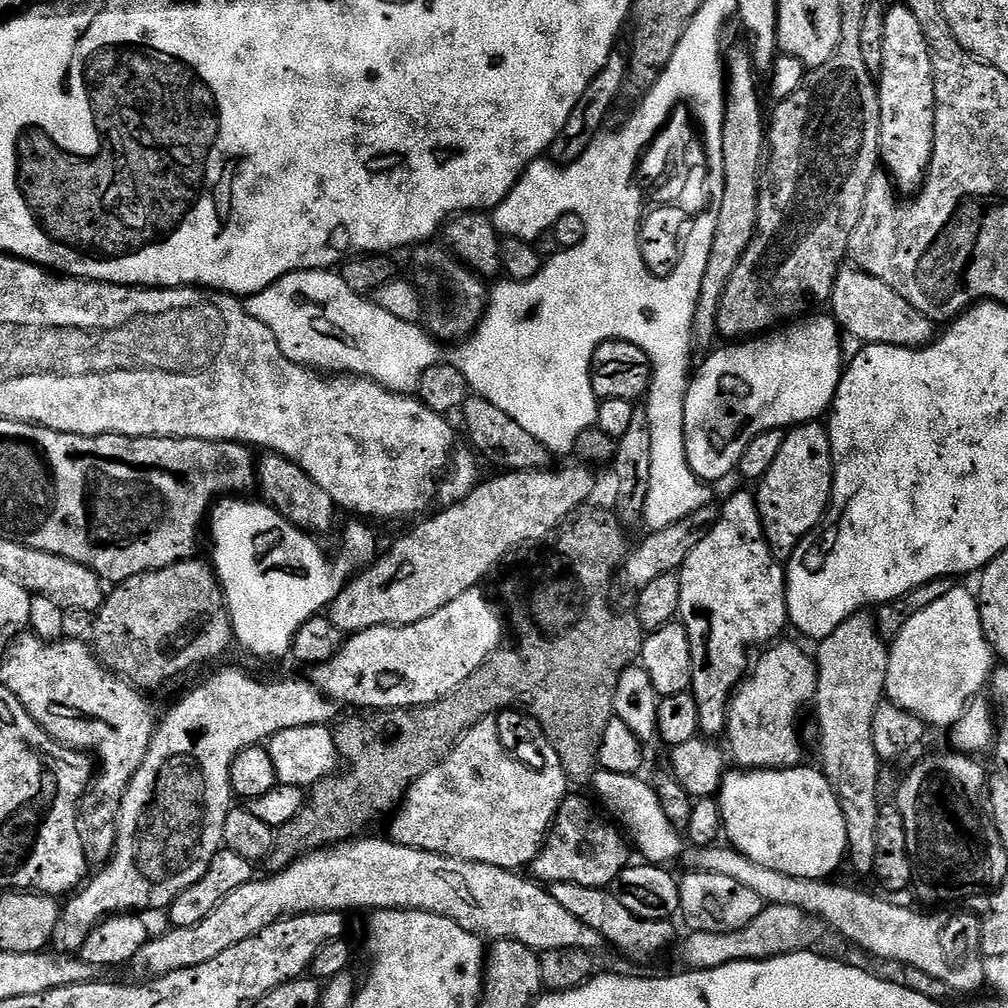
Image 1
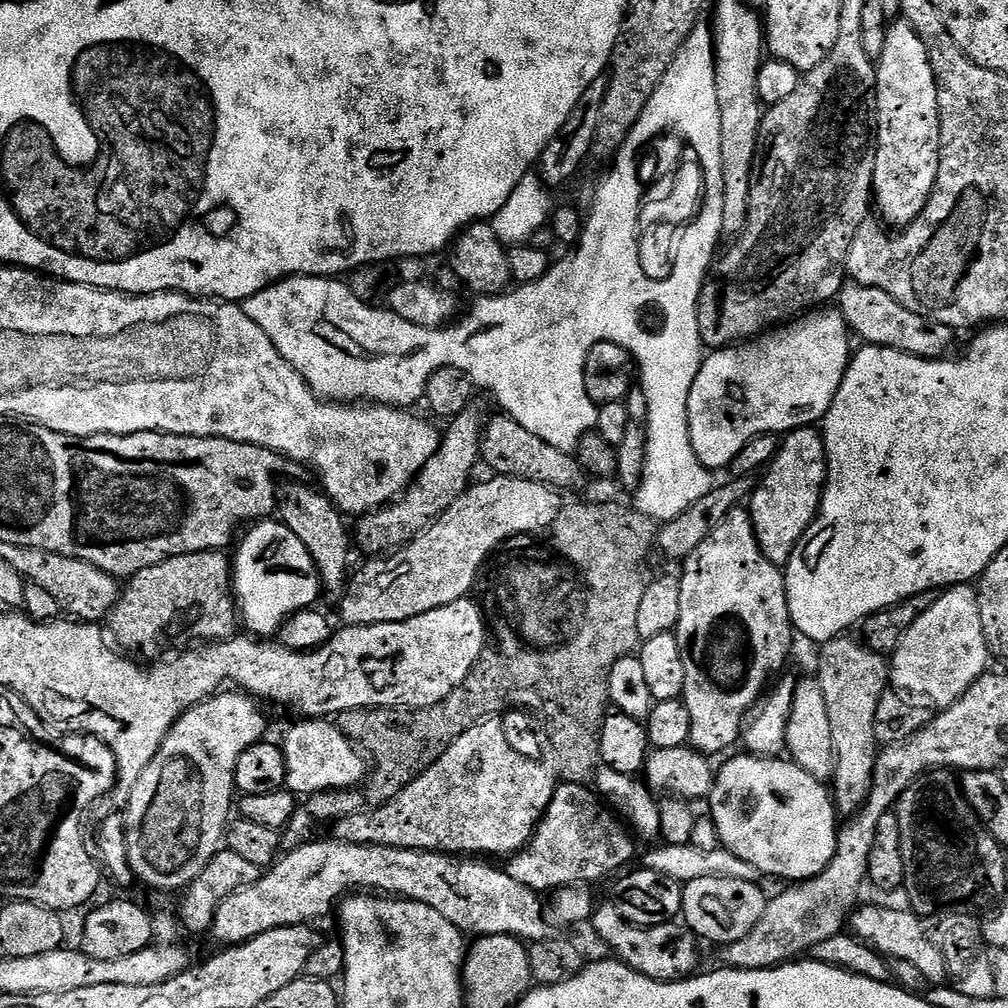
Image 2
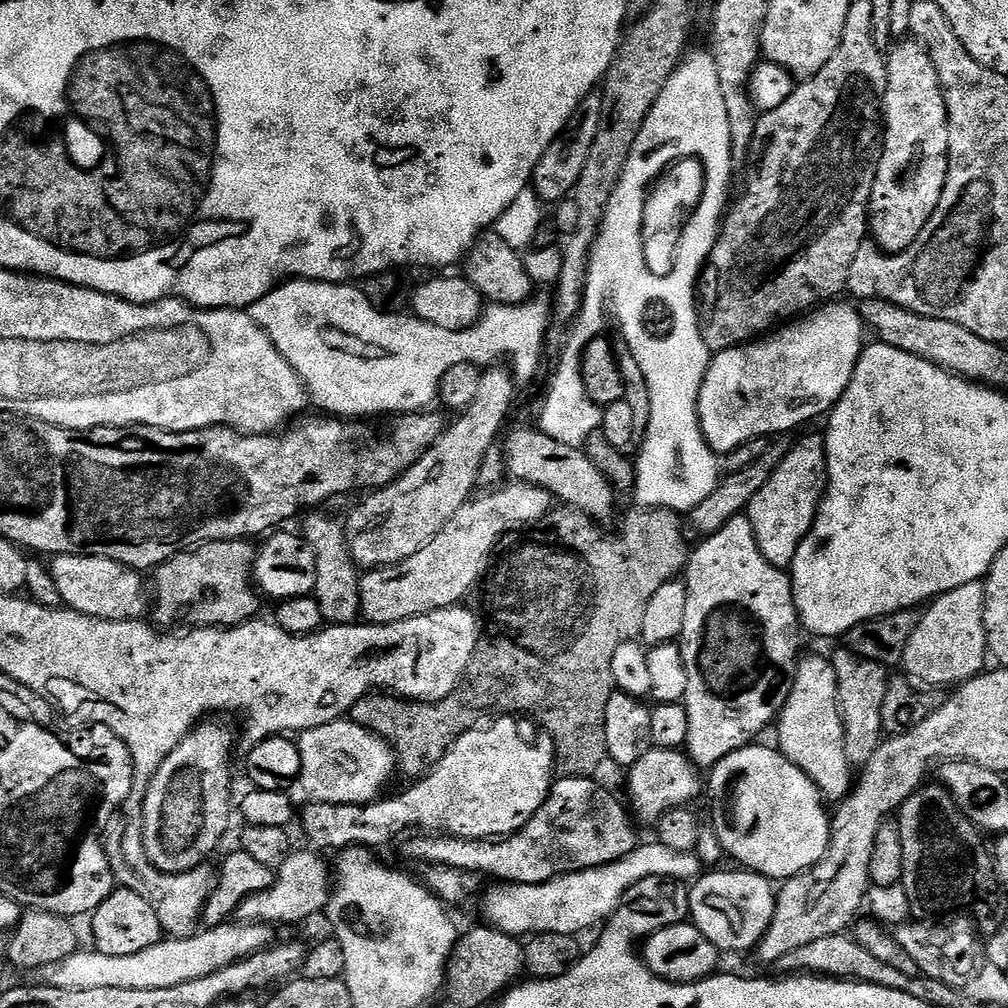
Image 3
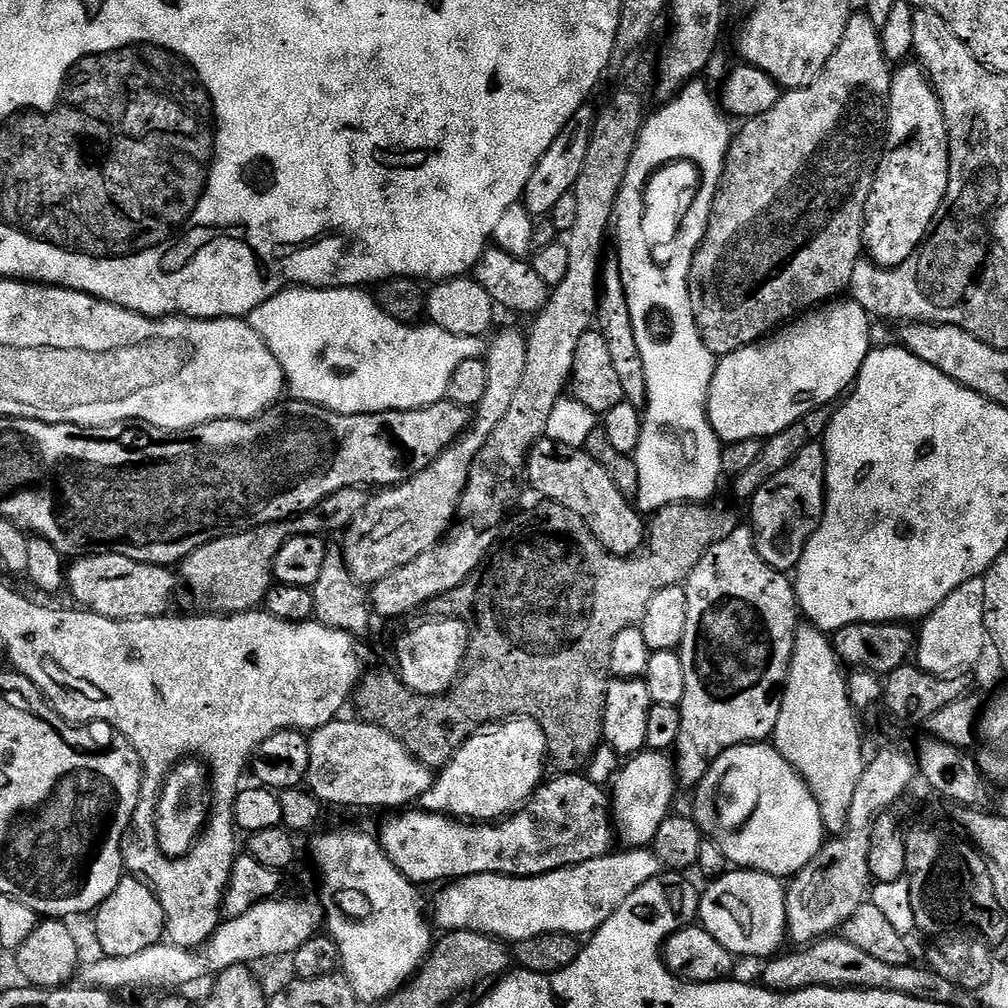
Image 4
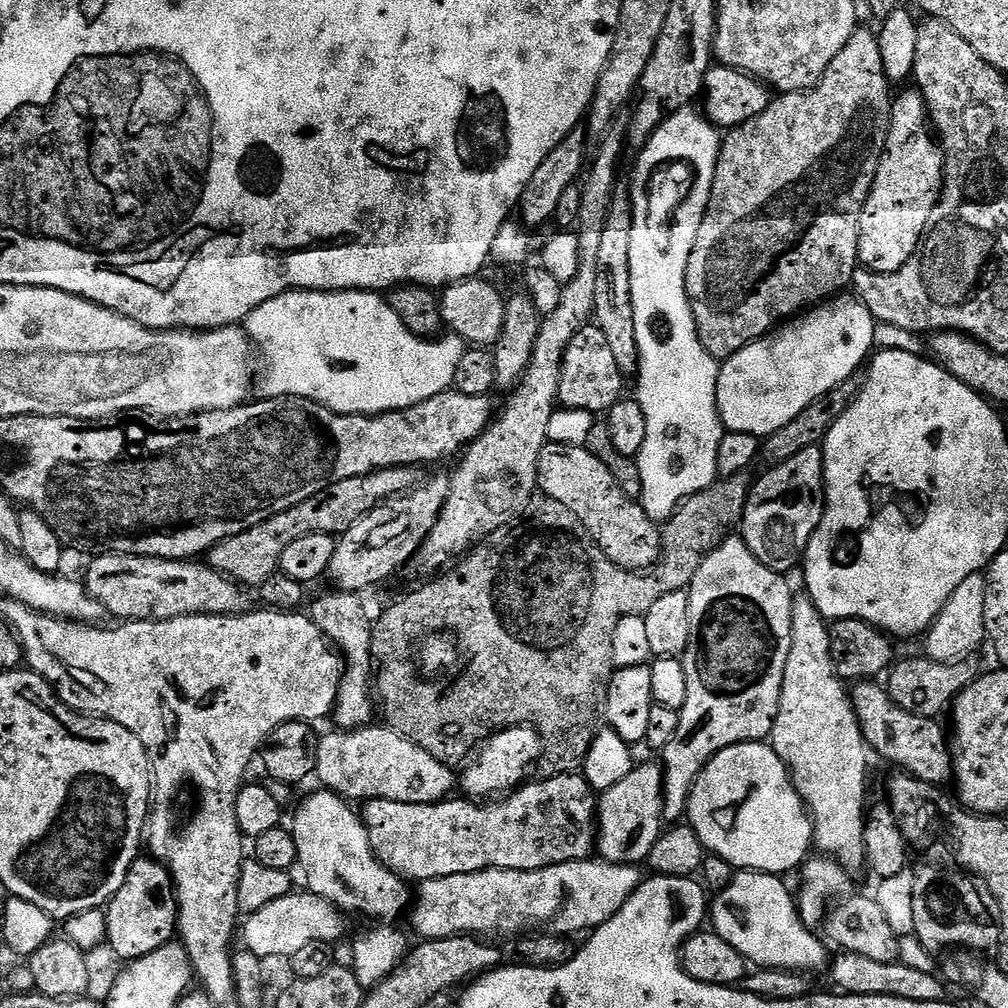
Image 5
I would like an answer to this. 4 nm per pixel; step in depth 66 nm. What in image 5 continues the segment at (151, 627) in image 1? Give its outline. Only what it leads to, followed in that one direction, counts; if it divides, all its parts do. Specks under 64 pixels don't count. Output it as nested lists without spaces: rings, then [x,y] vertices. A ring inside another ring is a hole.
[[[391,468],[334,482],[334,486],[326,486],[326,490],[314,494],[314,498],[306,498],[306,502],[298,502],[298,506],[290,506],[290,510],[282,510],[282,514],[266,518],[266,522],[258,522],[258,526],[250,526],[250,530],[218,542],[206,553],[206,562],[237,584],[252,590],[259,589],[266,578],[278,571],[282,554],[286,554],[286,546],[294,546],[298,538],[306,538],[310,534],[340,537],[350,530],[350,526],[354,526],[354,522],[358,522],[358,518],[382,502],[412,491],[422,480],[418,473],[416,468]]]

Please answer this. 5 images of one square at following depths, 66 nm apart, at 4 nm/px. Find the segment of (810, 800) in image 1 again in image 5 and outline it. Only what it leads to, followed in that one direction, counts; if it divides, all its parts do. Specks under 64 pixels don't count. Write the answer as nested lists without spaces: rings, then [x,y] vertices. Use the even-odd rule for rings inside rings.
[[[749,742],[747,744],[735,744],[729,748],[723,748],[723,750],[704,767],[702,774],[696,780],[694,790],[690,794],[686,820],[698,834],[698,838],[703,842],[705,849],[707,849],[711,855],[721,856],[726,862],[730,862],[733,869],[736,870],[775,874],[785,874],[784,872],[792,871],[795,873],[797,869],[809,859],[810,853],[808,853],[808,851],[813,851],[814,848],[814,841],[812,839],[812,817],[808,815],[803,800],[801,800],[800,796],[796,793],[796,788],[792,784],[792,778],[788,774],[788,767],[780,761],[778,754],[773,750],[771,743],[768,742]]]

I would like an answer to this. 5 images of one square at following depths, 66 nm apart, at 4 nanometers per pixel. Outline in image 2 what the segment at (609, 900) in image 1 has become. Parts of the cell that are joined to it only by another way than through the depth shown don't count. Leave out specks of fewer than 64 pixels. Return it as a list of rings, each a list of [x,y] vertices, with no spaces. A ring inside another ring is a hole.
[[[615,903],[595,905],[590,927],[600,935],[604,944],[612,947],[611,955],[623,964],[648,976],[651,980],[675,982],[691,977],[700,964],[700,945],[702,940],[692,932],[690,926],[679,919],[668,920],[665,924],[652,924],[649,928],[639,928],[631,924],[625,913]]]

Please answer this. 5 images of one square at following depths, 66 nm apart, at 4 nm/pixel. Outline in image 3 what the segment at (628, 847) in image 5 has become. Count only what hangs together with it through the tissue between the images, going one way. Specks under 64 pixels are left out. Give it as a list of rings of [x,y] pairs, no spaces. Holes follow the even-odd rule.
[[[651,747],[638,762],[634,762],[628,776],[628,792],[632,795],[630,808],[641,825],[655,825],[657,820],[675,808],[691,805],[692,799],[702,792],[702,776],[695,764],[680,750],[662,750]]]

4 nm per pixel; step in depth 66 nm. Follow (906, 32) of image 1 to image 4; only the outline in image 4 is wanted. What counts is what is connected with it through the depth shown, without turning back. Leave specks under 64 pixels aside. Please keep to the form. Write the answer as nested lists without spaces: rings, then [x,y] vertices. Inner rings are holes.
[[[901,63],[892,73],[886,143],[880,153],[880,165],[876,171],[874,186],[870,190],[870,198],[866,202],[863,251],[867,259],[879,268],[896,268],[906,262],[906,258],[910,258],[918,250],[920,243],[928,237],[928,231],[932,229],[932,223],[938,214],[938,206],[942,206],[942,198],[946,198],[949,182],[950,150],[942,102],[919,63]]]

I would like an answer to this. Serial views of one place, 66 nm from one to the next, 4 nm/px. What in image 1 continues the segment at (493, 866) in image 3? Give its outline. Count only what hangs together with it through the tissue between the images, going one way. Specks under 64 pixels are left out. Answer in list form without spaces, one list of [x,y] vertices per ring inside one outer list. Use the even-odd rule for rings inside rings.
[[[569,794],[560,803],[552,831],[544,841],[544,849],[532,859],[530,865],[531,875],[541,885],[577,884],[607,889],[615,885],[617,878],[629,867],[630,844],[625,833],[591,799],[589,800],[584,796]]]

